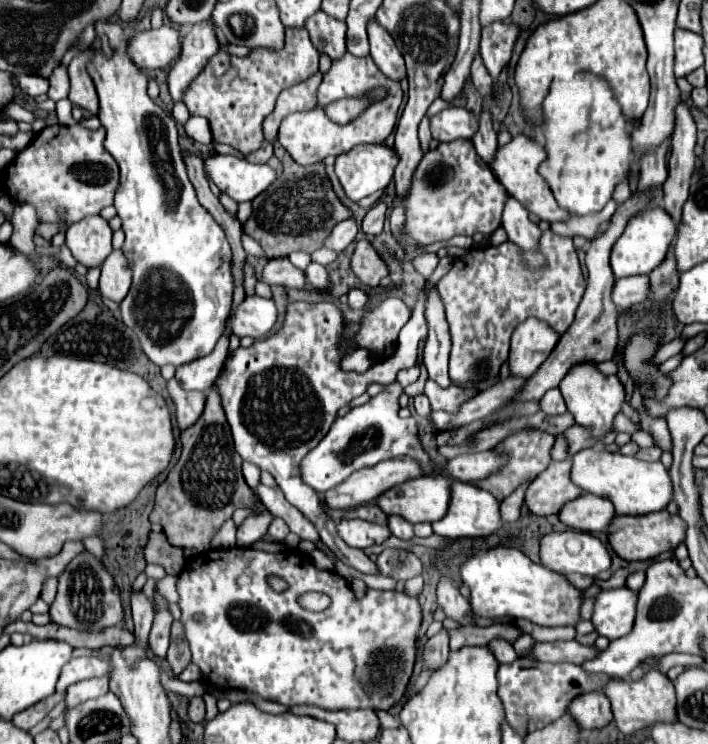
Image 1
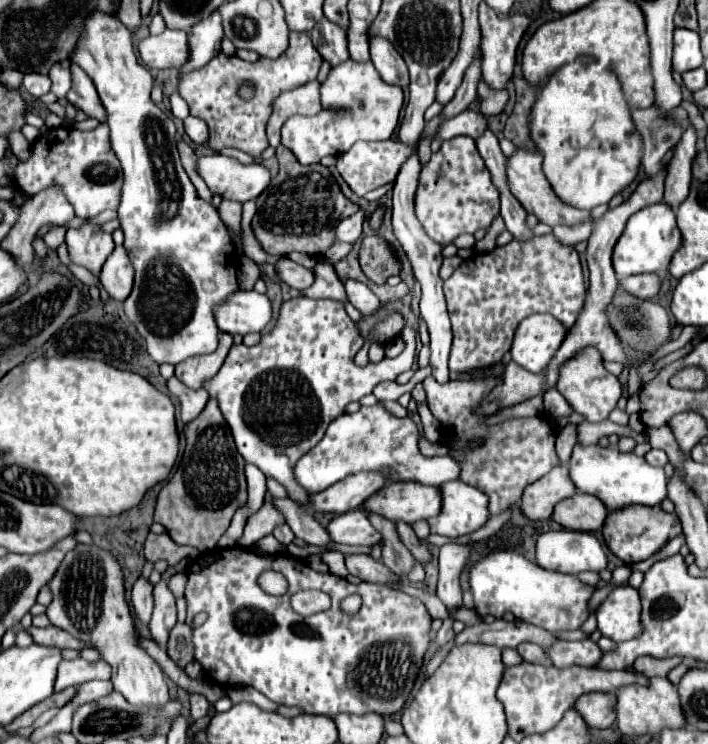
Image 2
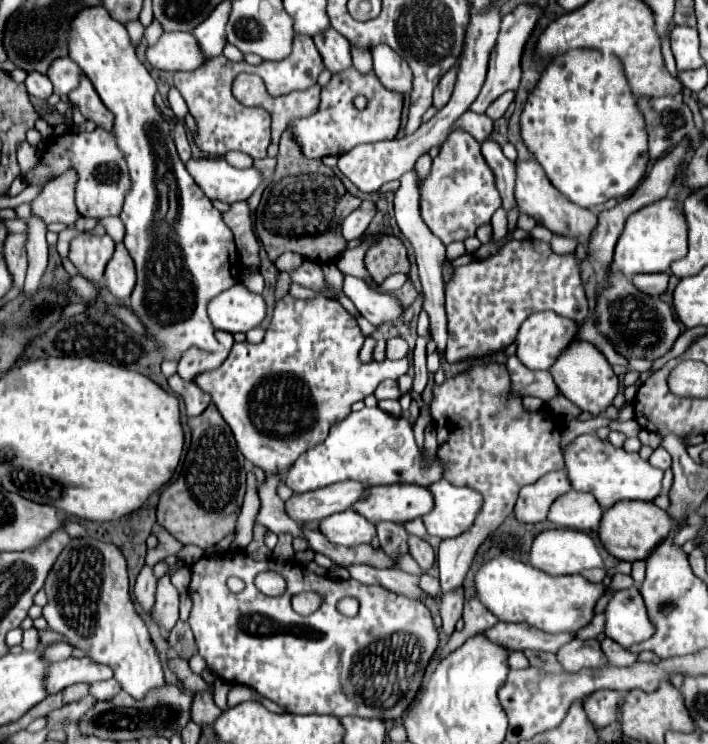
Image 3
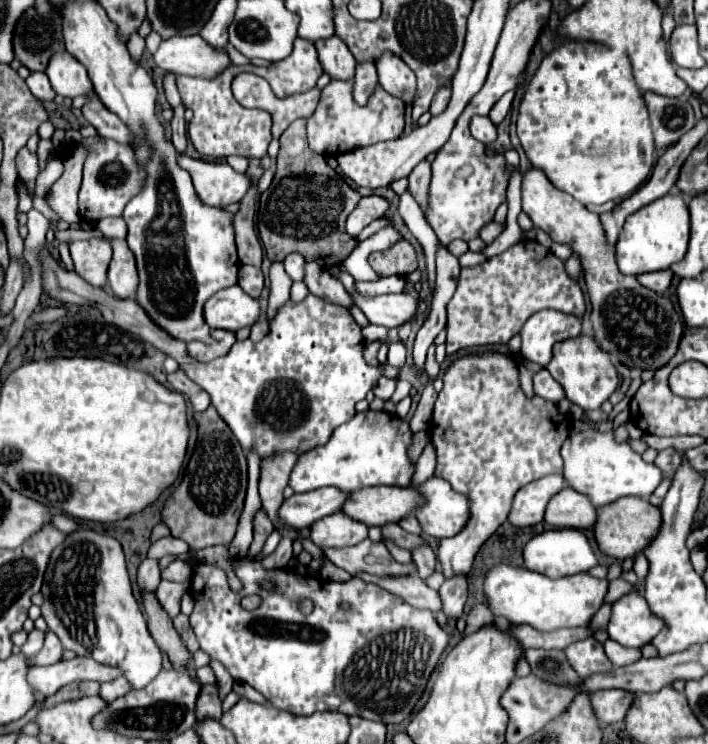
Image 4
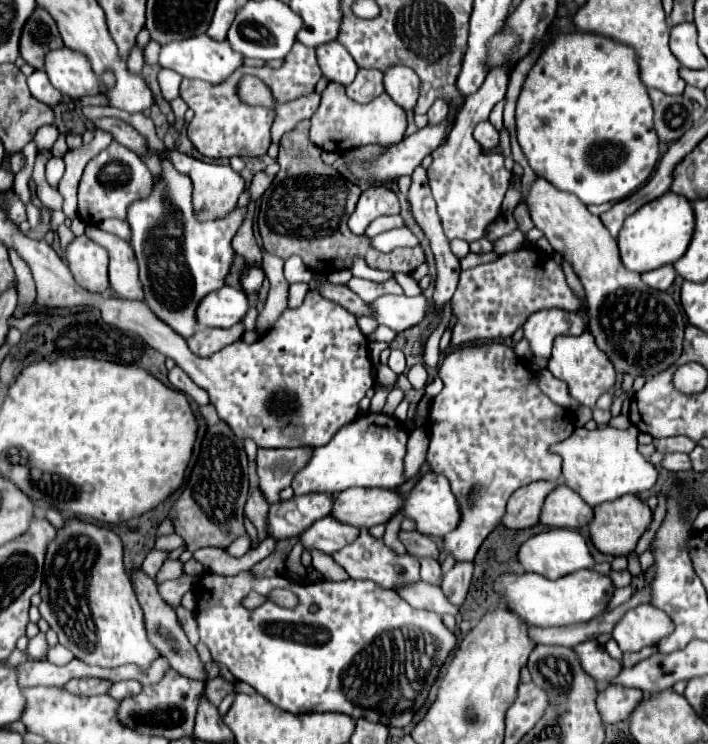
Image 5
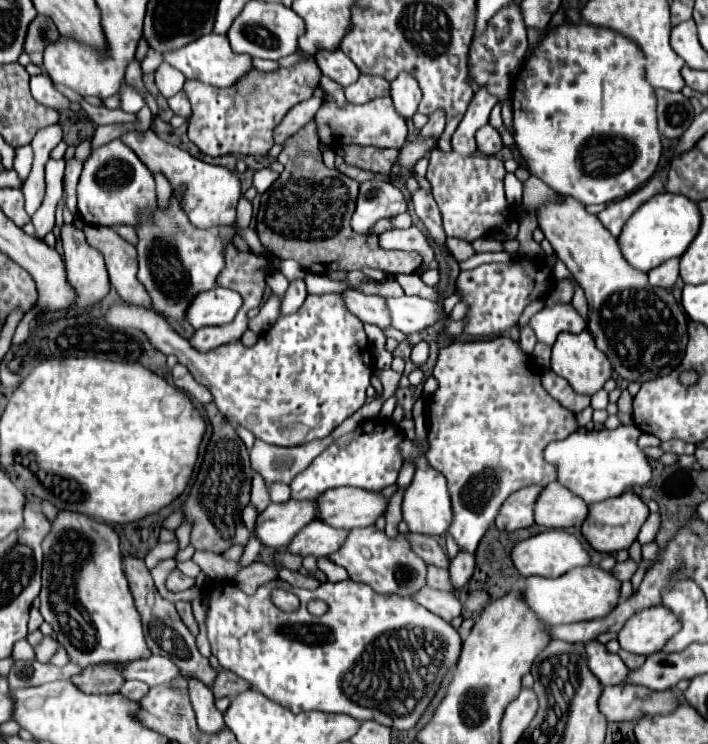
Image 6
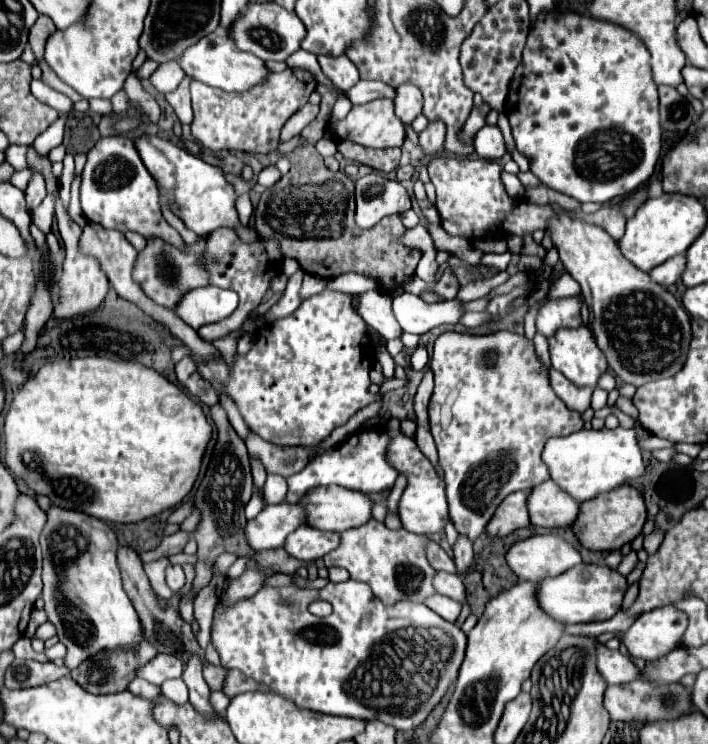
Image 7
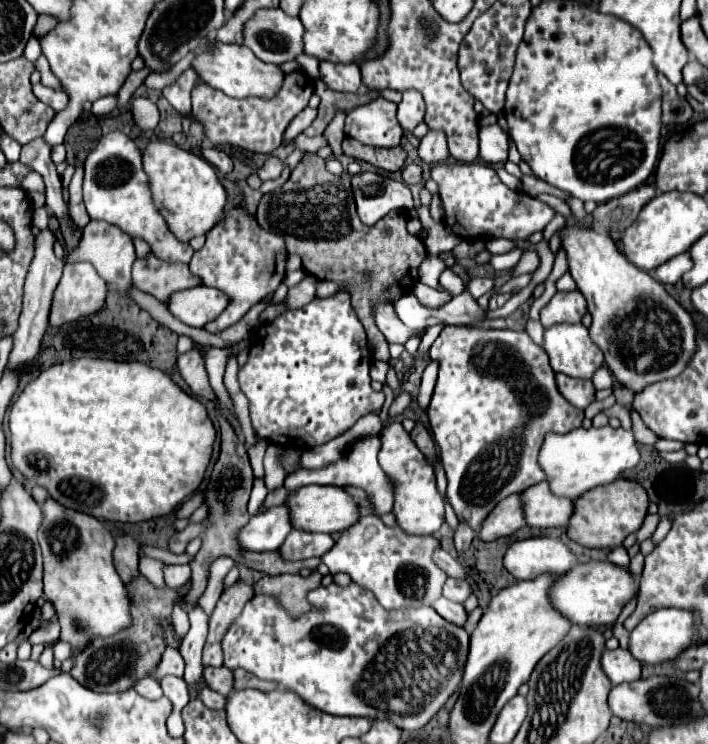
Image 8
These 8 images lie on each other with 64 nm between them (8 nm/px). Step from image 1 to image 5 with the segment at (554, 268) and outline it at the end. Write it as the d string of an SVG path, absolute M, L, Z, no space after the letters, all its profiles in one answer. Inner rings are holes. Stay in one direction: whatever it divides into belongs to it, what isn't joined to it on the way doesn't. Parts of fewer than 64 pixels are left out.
M524 246L516 252L500 256L496 262L480 264L480 266L464 270L460 274L458 288L452 296L452 316L458 318L458 322L454 324L452 344L458 346L458 344L470 342L470 340L498 340L500 336L508 338L526 322L526 318L532 312L538 312L542 308L562 308L562 310L578 312L580 302L574 296L574 292L570 290L570 286L566 284L562 268L550 256L546 256L542 250L538 250L534 246Z

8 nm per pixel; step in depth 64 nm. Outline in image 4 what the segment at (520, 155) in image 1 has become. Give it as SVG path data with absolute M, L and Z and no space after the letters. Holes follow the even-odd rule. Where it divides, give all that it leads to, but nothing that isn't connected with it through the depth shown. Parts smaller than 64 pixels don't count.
M530 168L524 174L522 180L522 210L530 216L530 220L534 222L536 228L544 230L552 242L558 244L566 244L572 248L572 254L578 254L580 258L580 266L584 272L584 280L586 280L586 288L588 288L588 296L590 296L590 304L592 304L592 314L590 314L590 322L592 322L592 330L594 330L594 338L600 344L600 348L604 352L608 352L612 356L612 360L616 364L624 364L628 368L638 368L638 370L658 370L664 364L670 362L670 358L676 354L682 332L684 332L684 322L678 316L672 300L664 294L652 292L648 288L644 288L636 276L626 276L618 270L616 264L616 248L606 240L604 228L600 224L598 214L586 210L584 204L580 204L578 200L574 200L570 194L556 190L556 186L550 184L550 180L544 176L544 172Z

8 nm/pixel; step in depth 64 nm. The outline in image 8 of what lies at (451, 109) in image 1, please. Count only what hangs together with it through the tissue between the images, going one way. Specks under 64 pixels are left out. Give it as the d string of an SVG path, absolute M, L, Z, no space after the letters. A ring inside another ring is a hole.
M482 126L480 128L480 158L488 164L498 164L508 160L508 134L498 126Z

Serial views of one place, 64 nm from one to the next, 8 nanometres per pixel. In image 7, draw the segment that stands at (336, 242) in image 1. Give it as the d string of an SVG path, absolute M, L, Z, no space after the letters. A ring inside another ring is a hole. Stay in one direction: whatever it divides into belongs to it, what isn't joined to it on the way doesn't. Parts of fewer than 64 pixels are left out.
M380 172L356 180L356 224L360 228L372 228L384 216L402 214L406 210L410 210L410 196L400 182Z

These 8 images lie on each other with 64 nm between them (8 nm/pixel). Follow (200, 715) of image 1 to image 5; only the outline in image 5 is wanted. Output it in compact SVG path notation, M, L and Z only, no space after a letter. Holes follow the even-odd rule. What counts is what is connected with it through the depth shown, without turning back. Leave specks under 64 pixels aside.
M216 676L216 678L212 678L212 680L206 682L204 692L212 700L212 704L220 704L226 694L234 694L236 690L234 690L234 682L228 682L226 678Z

